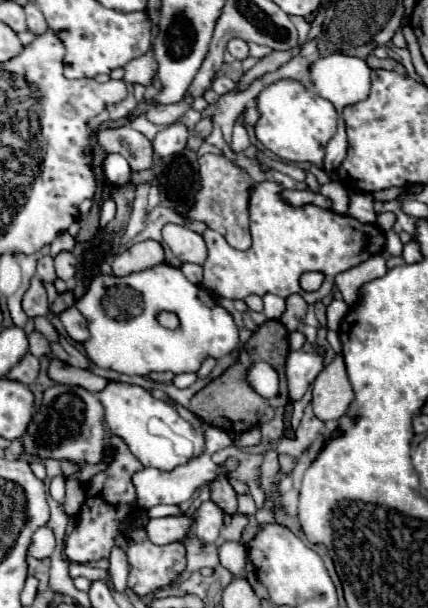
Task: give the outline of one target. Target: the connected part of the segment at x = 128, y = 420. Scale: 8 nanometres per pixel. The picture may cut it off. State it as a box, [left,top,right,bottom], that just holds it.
[97,382,211,472]

